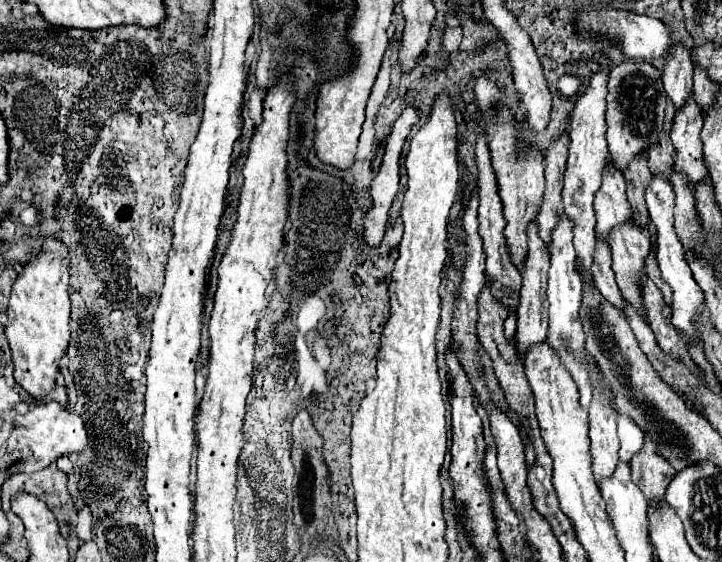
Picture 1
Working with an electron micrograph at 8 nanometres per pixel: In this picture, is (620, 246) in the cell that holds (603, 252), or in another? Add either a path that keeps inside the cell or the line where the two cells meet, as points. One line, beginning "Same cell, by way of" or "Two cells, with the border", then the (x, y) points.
Two cells, with the border (609, 243), (612, 254), (612, 269), (615, 273), (619, 290), (626, 301)

